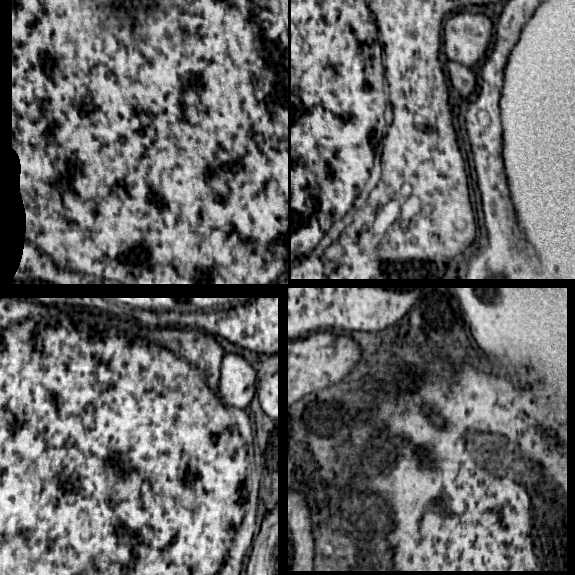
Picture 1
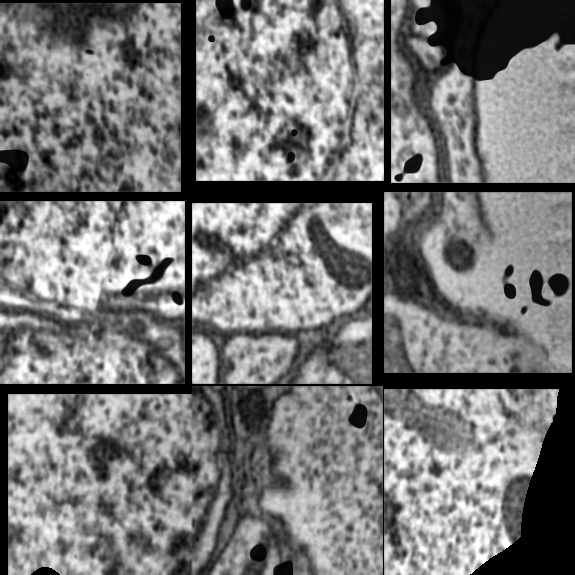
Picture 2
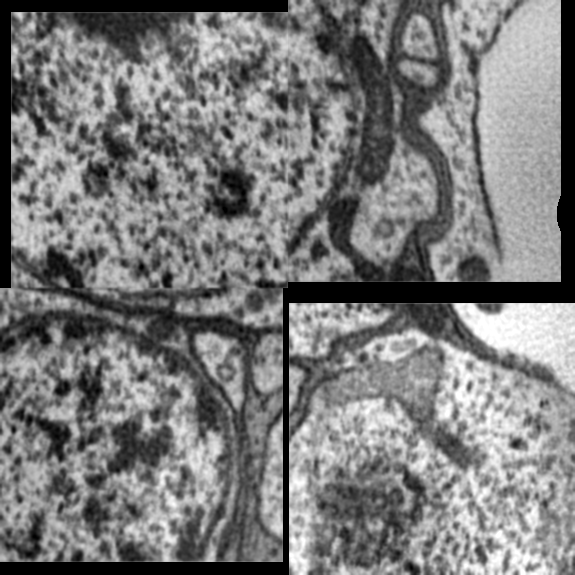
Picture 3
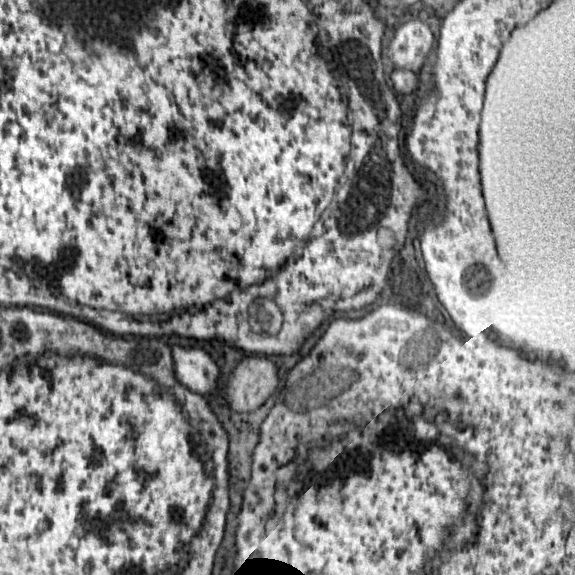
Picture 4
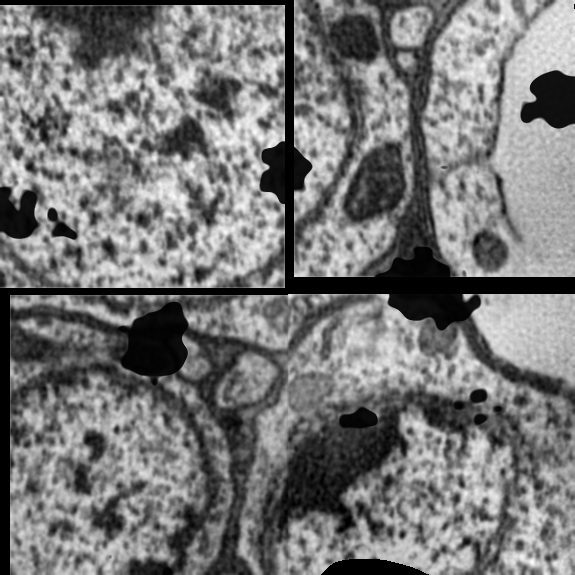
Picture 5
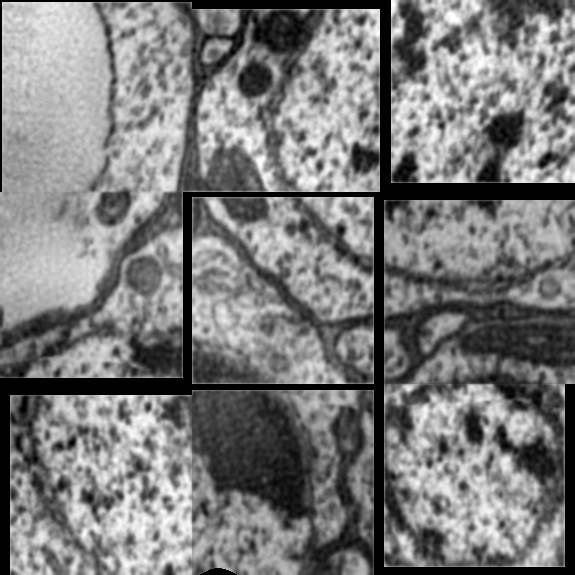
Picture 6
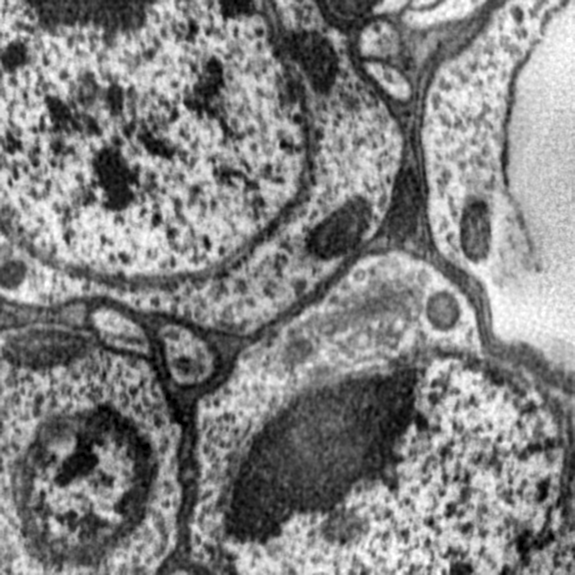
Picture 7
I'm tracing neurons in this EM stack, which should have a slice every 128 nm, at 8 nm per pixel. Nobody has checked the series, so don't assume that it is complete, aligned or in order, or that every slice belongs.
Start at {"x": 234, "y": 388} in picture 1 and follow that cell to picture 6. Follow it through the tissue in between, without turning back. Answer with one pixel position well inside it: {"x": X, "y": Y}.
{"x": 444, "y": 324}

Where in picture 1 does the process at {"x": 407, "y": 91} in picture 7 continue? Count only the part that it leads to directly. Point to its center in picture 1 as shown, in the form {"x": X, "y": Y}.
{"x": 464, "y": 80}

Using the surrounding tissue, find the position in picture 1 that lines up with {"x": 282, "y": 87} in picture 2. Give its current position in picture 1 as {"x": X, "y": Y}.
{"x": 309, "y": 110}

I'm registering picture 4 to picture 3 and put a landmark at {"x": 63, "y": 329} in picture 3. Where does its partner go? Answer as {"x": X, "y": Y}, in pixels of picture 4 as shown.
{"x": 60, "y": 351}

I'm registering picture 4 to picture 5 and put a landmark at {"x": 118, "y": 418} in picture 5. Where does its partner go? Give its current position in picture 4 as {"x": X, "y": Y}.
{"x": 100, "y": 419}

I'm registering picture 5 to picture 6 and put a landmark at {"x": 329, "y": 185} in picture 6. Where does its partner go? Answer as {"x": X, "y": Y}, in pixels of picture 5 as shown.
{"x": 267, "y": 207}

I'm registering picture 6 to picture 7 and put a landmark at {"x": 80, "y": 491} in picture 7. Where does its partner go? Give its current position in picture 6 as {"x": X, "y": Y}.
{"x": 473, "y": 469}

